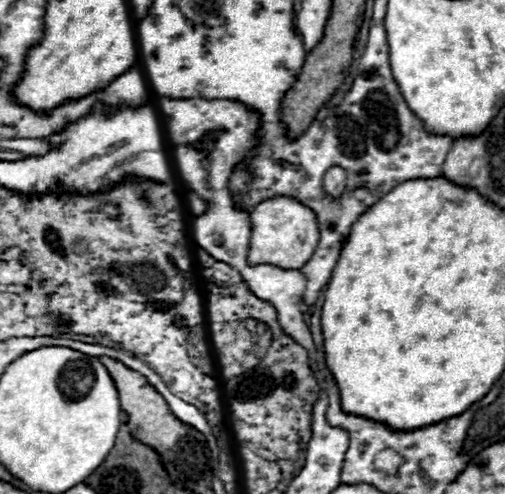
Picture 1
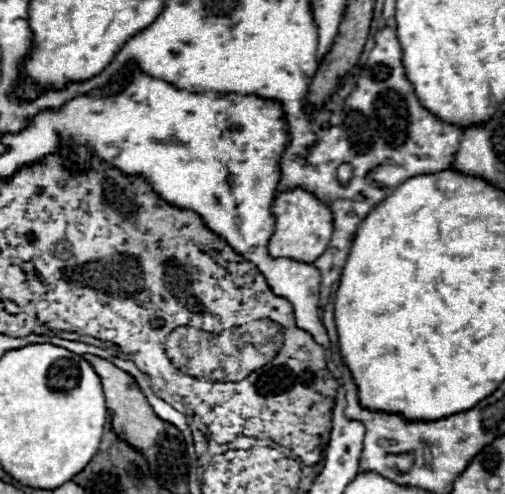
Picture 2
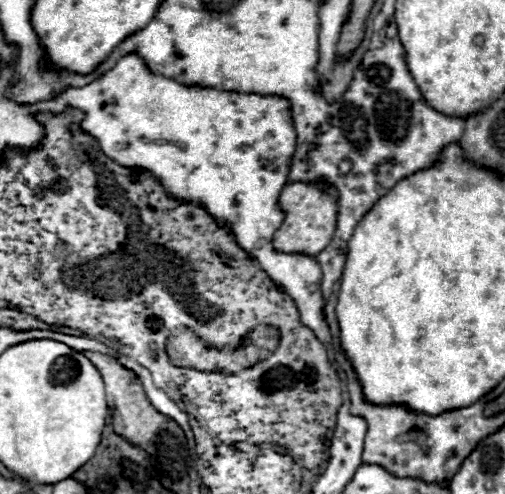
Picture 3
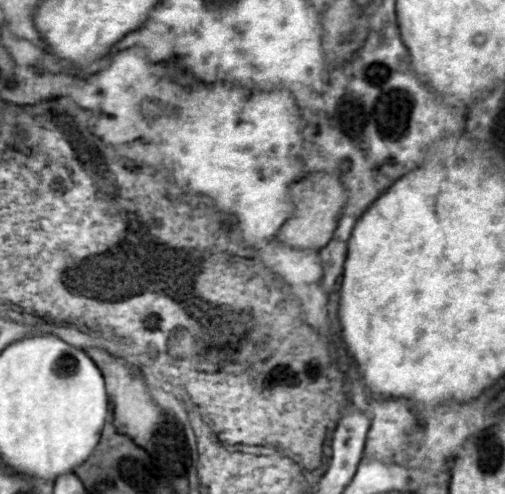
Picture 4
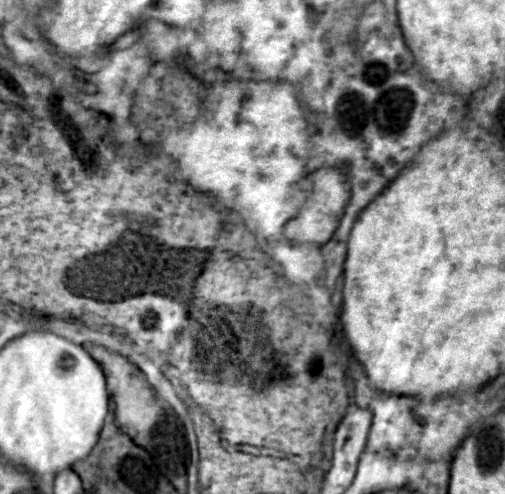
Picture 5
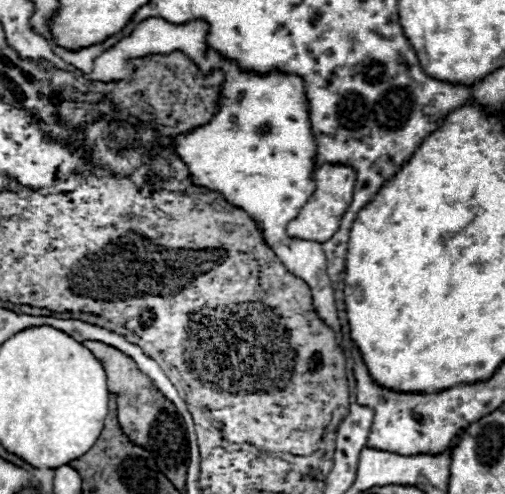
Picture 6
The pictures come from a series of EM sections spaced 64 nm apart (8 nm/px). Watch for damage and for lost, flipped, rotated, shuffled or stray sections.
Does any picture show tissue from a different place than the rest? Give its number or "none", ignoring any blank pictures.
none

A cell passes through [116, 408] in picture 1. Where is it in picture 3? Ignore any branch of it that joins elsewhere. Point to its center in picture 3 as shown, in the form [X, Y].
[45, 411]

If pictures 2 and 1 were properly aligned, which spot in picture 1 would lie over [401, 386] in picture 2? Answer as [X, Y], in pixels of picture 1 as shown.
[389, 388]

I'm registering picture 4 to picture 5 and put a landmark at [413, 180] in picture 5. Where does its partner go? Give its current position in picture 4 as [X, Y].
[413, 180]

